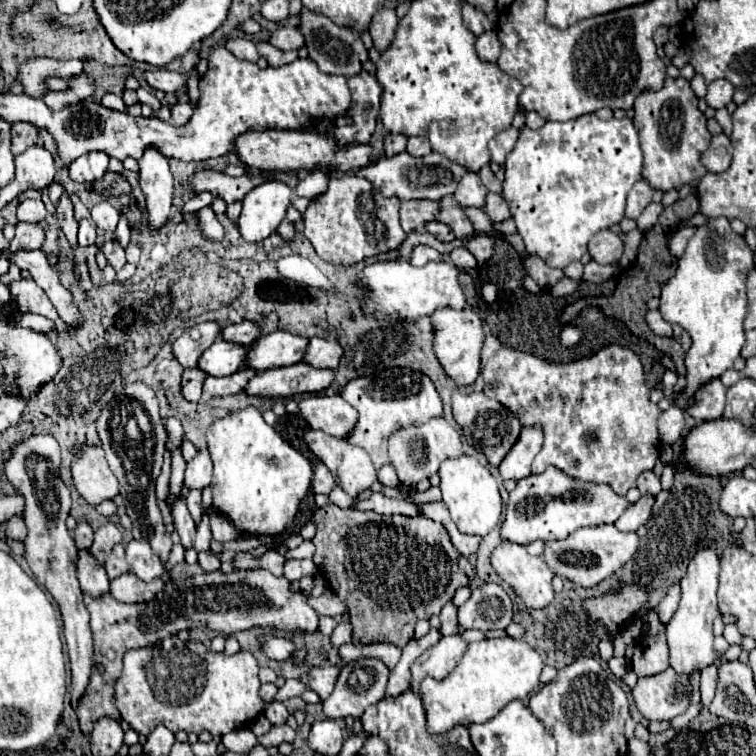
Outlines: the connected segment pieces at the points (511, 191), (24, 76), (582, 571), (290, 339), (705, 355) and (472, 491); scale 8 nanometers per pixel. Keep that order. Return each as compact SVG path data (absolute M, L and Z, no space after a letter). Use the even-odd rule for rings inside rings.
M594 113L564 123L546 121L544 127L532 131L522 129L518 145L506 159L506 179L502 197L510 203L512 219L524 239L526 251L542 257L550 267L564 269L572 261L580 261L586 253L590 237L622 221L626 195L636 181L642 179L642 151L638 133L628 117L602 121Z
M50 57L42 59L30 59L20 67L20 81L24 83L24 93L30 97L40 97L46 87L44 79L50 75L58 77L72 77L82 71L82 61L80 59L70 59L70 61L56 61Z
M610 523L598 527L582 527L566 539L546 543L544 559L556 575L566 577L572 583L588 589L604 581L614 571L618 571L626 561L630 561L638 551L638 543L640 537L636 533L622 533Z
M274 331L270 335L258 337L258 341L254 341L254 345L250 345L248 349L250 353L246 359L246 367L266 371L304 361L308 339L292 335L288 331Z
M718 217L718 219L708 219L706 223L708 229L698 229L694 233L694 237L688 241L686 253L680 257L678 261L678 269L676 275L664 285L662 295L660 295L660 313L664 317L664 321L668 323L678 323L680 327L684 327L690 337L692 337L692 347L686 353L686 369L688 369L688 385L682 391L682 397L678 401L680 407L688 407L690 399L694 395L694 391L714 379L720 377L726 369L732 369L734 359L740 355L740 349L744 345L744 329L742 329L742 321L746 317L746 273L754 267L752 261L752 251L746 245L742 235L736 235L730 229L730 221L726 217Z
M460 455L456 459L446 459L440 465L440 489L442 501L450 509L450 517L458 529L466 535L486 535L492 527L498 525L502 515L502 497L498 493L498 483L492 473L480 465L476 457Z

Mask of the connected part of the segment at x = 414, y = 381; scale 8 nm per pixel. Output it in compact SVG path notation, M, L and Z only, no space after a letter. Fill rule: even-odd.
M400 369L400 383L394 381L374 381L370 377L356 377L346 383L346 387L340 393L346 401L354 403L358 411L358 423L354 425L352 433L348 433L346 441L350 445L366 449L366 453L372 457L372 463L376 469L380 469L384 463L388 463L388 453L386 453L386 441L388 435L412 425L412 423L422 423L432 417L442 415L442 401L432 385L432 381L424 373L416 373L412 369Z

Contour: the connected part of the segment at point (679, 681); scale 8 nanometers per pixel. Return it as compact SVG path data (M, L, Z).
M672 667L658 675L638 679L636 687L632 689L634 703L648 721L670 721L676 715L684 713L688 707L688 695L690 695L688 677L676 675Z

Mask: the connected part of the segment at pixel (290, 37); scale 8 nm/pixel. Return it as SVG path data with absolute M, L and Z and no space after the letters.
M280 27L278 31L272 33L270 43L282 51L290 51L290 49L300 49L306 45L304 35L300 33L298 27Z

